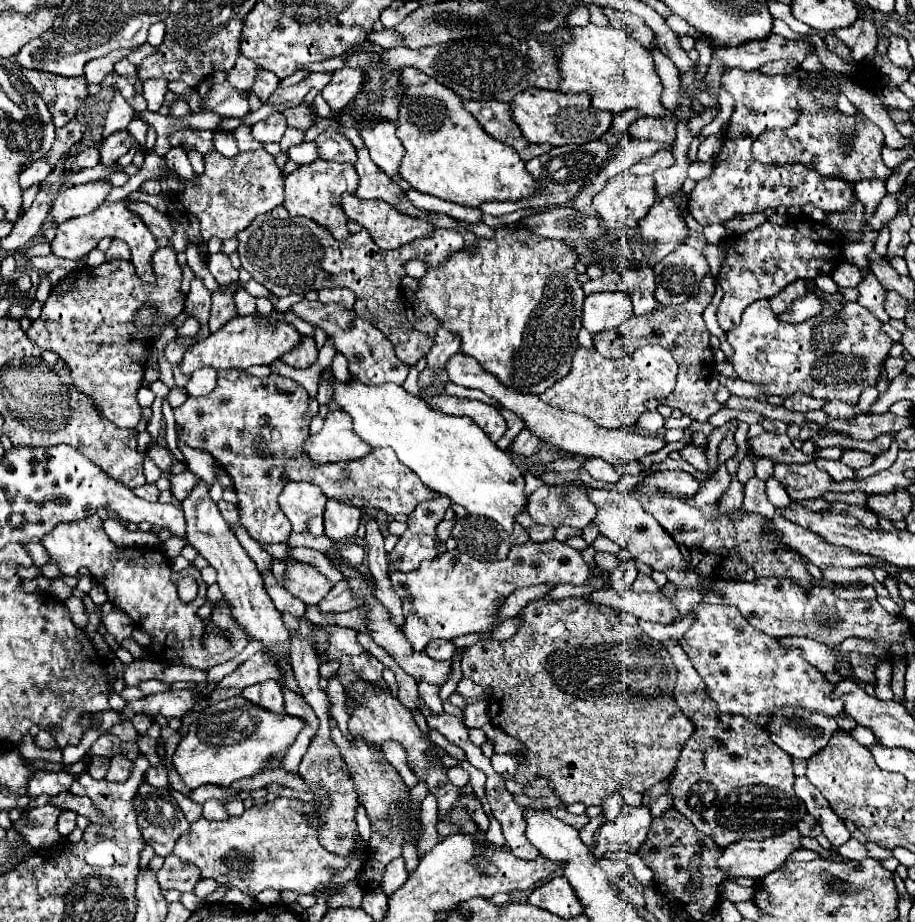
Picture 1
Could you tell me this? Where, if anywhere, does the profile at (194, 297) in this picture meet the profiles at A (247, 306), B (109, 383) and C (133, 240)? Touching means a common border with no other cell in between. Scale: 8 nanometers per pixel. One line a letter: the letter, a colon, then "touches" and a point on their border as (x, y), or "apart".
A: apart
B: touches (183, 306)
C: apart

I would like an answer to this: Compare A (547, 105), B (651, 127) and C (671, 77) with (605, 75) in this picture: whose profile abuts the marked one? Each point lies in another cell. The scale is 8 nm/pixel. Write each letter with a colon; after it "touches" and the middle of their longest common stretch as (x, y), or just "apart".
A: touches (590, 100)
B: touches (655, 117)
C: touches (660, 79)

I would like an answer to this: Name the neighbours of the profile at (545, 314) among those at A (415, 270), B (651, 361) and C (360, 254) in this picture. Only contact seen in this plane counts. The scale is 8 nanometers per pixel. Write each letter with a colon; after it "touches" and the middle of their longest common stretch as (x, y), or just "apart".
A: touches (425, 273)
B: touches (565, 375)
C: touches (446, 260)

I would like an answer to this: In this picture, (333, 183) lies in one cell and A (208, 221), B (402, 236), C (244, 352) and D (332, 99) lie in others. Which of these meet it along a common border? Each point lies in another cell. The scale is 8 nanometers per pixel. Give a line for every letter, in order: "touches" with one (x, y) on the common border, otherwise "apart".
A: touches (284, 189)
B: touches (341, 203)
C: apart
D: apart

